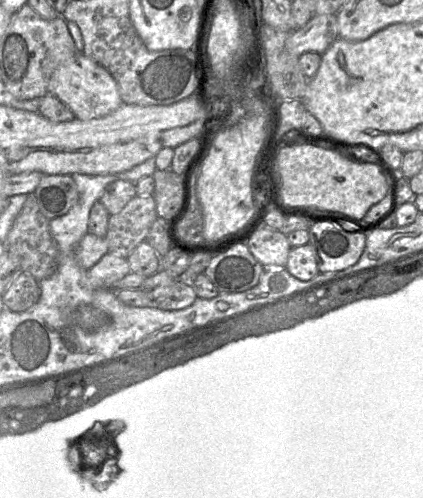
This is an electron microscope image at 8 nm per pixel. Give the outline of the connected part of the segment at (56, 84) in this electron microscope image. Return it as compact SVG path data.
M81 52L53 73L48 93L66 104L75 118L81 121L104 117L123 104L117 83L110 72Z

